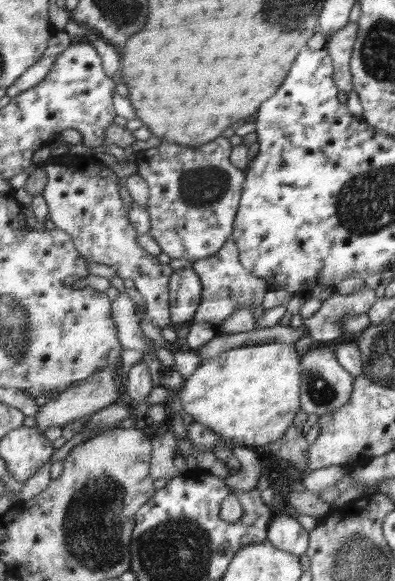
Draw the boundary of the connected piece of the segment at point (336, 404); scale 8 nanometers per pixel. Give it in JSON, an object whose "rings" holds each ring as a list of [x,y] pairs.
{"rings":[[[312,347],[306,355],[302,357],[302,379],[300,379],[300,407],[306,414],[317,416],[336,414],[345,403],[348,403],[353,393],[355,377],[350,372],[340,367],[340,362],[336,361],[334,351]]]}

